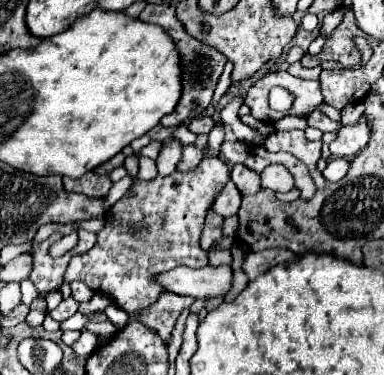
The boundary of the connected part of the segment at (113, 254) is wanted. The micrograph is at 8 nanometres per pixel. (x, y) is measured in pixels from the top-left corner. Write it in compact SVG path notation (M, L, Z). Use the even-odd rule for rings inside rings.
M203 158L193 172L173 172L171 176L157 176L153 182L137 180L131 194L123 196L109 212L107 226L97 234L97 244L81 256L73 256L67 267L65 282L81 280L95 292L105 292L121 310L127 314L147 308L163 292L153 278L175 266L201 268L207 266L207 252L199 246L199 236L209 206L219 196L223 186L229 182L229 166L221 158Z

